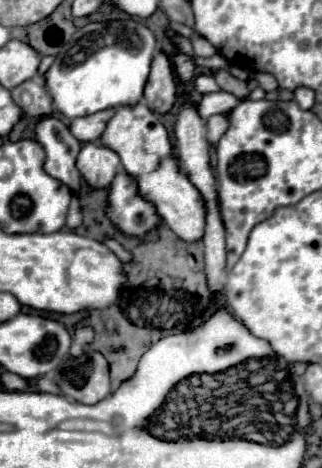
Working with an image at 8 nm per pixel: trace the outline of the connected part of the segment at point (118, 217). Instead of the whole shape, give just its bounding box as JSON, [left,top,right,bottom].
[107,170,159,236]

